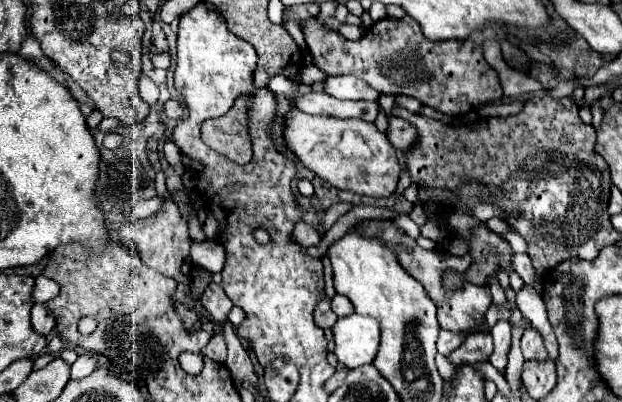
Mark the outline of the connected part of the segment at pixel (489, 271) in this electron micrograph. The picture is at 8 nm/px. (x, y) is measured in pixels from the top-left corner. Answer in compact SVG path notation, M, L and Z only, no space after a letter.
M479 223L479 227L475 227L473 237L469 239L469 247L475 263L465 273L447 271L443 275L446 289L458 289L465 282L487 285L489 277L496 277L499 267L511 271L511 247L507 247L507 243L503 243L503 239L499 239L497 233L489 231L485 223Z

